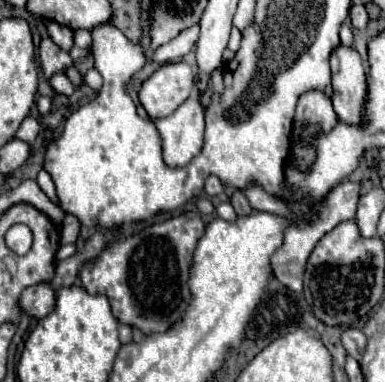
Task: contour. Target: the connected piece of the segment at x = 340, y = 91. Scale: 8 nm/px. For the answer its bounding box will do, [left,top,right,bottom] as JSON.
[331,46,367,126]

